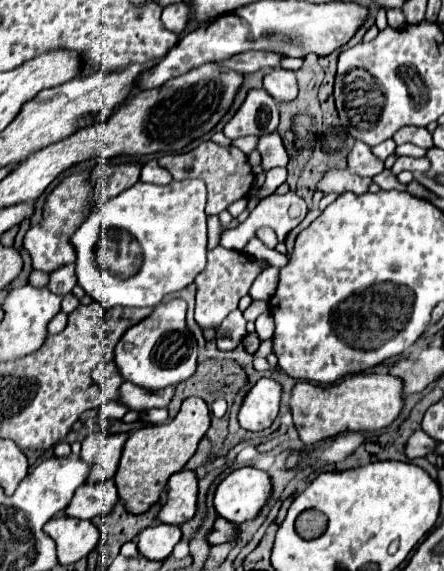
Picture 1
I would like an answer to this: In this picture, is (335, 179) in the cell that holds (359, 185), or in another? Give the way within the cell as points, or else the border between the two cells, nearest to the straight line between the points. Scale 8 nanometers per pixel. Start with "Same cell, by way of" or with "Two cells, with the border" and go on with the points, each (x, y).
Same cell, by way of (349, 180)

